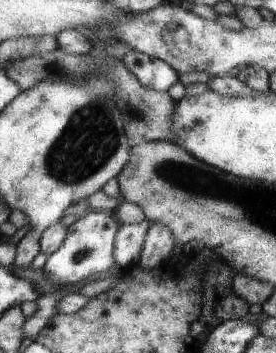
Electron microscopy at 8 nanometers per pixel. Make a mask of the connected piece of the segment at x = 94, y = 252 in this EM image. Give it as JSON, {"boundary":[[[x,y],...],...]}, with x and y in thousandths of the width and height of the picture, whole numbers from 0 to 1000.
{"boundary":[[[337,592],[308,612],[268,623],[246,643],[228,694],[178,725],[163,748],[156,771],[167,785],[221,810],[246,810],[293,796],[344,796],[359,779],[388,773],[420,745],[409,697],[431,637],[402,603]]]}

